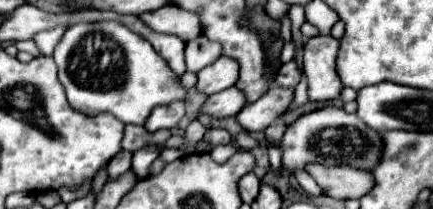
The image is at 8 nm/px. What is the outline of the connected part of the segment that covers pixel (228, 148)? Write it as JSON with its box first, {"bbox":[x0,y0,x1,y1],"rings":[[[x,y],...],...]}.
{"bbox":[211,143,239,163],"rings":[[[232,143],[228,145],[217,145],[215,146],[215,149],[211,151],[211,157],[213,157],[217,163],[225,163],[225,161],[238,150],[239,148]]]}

